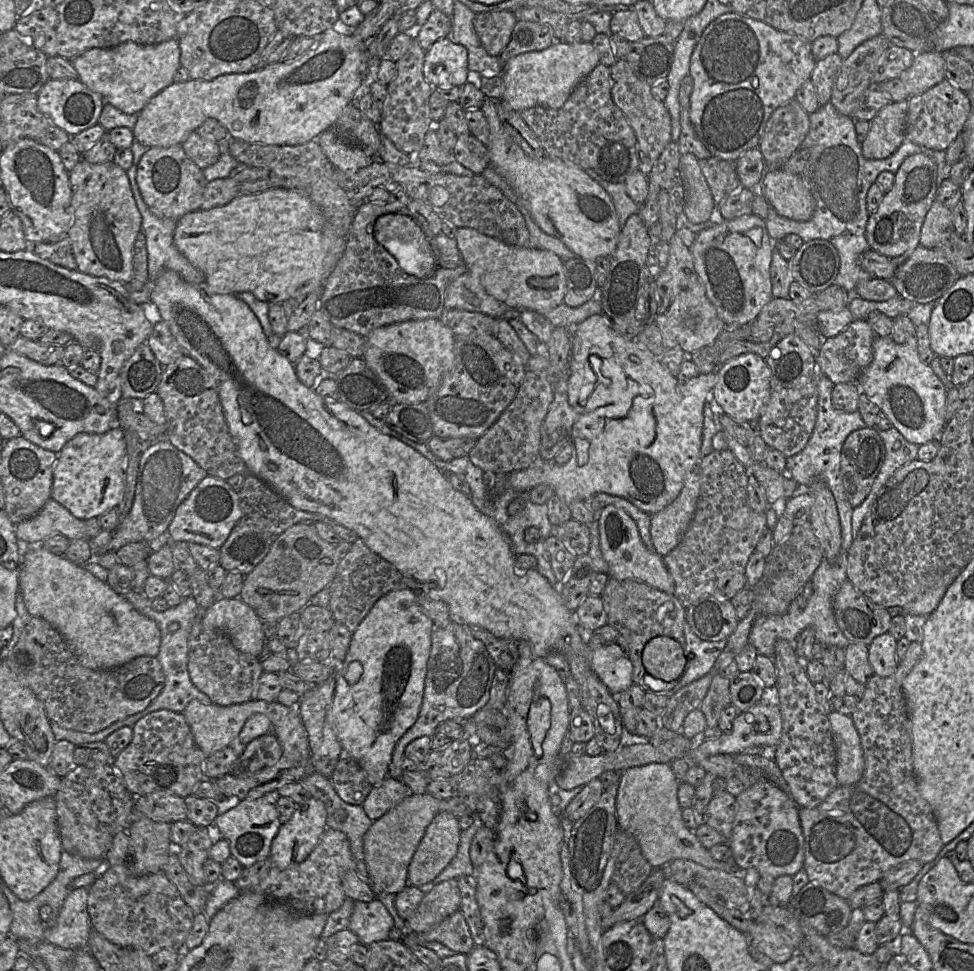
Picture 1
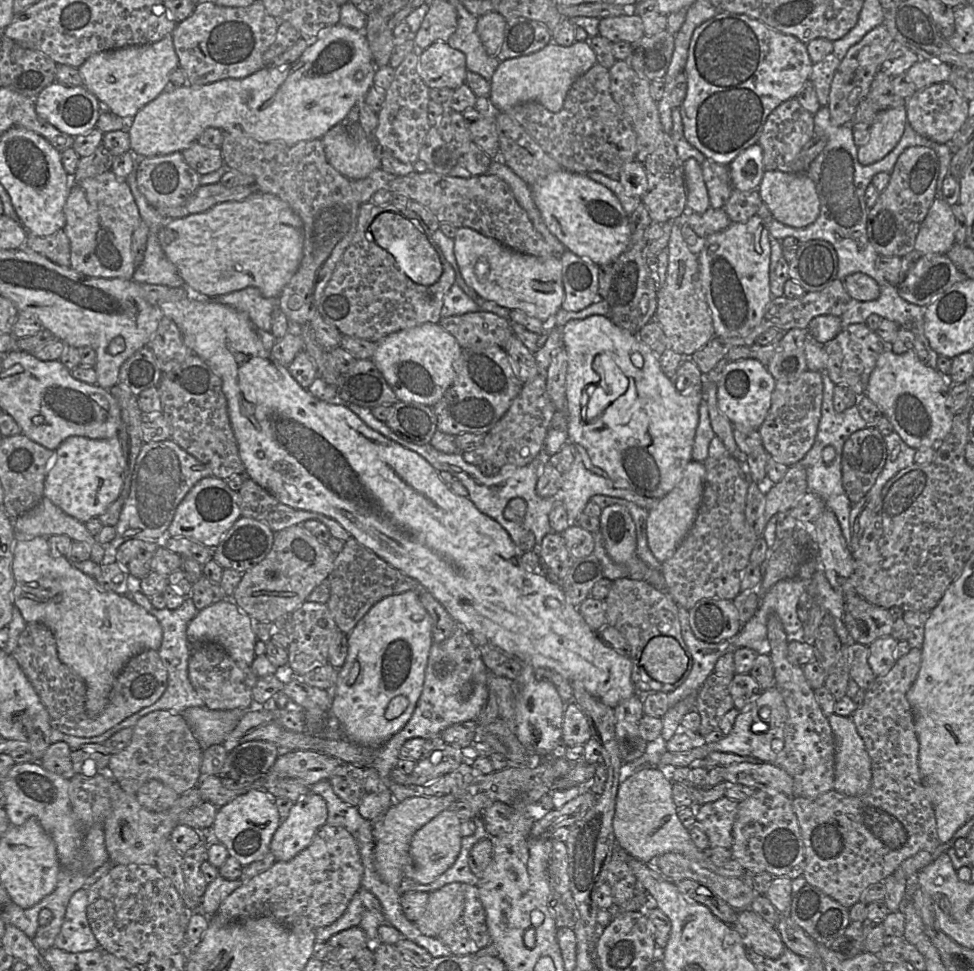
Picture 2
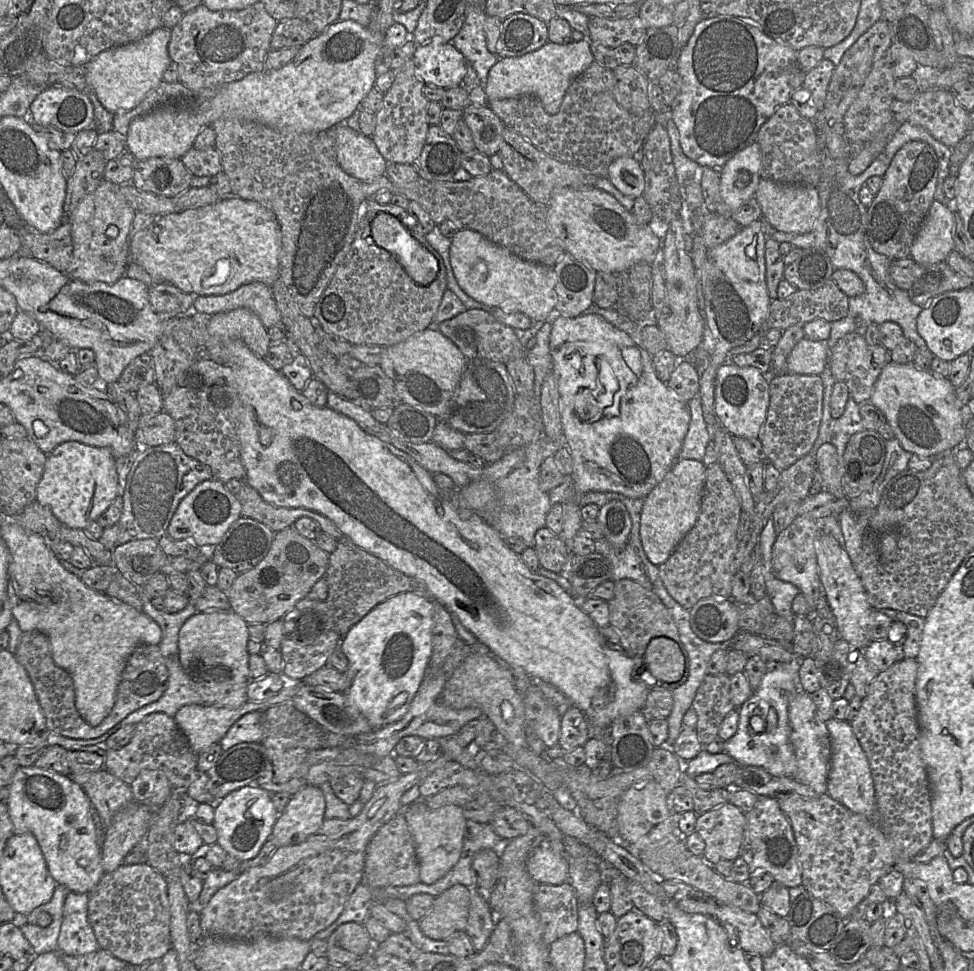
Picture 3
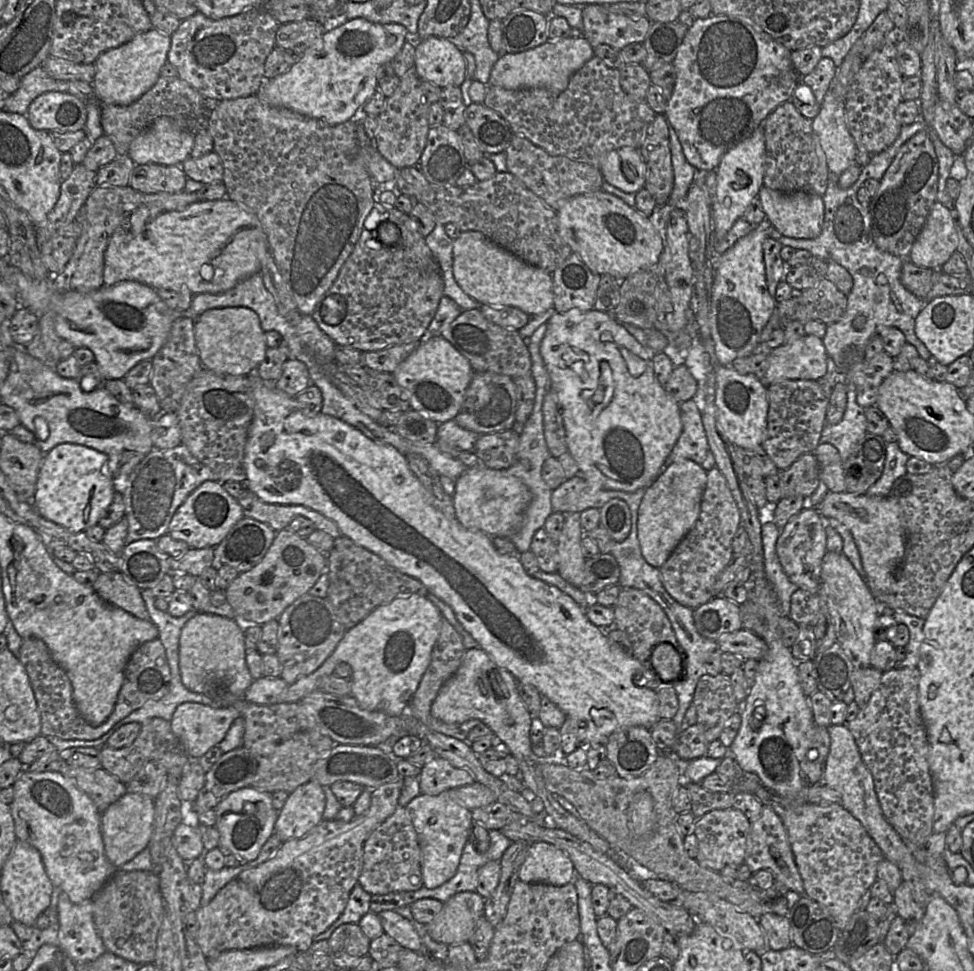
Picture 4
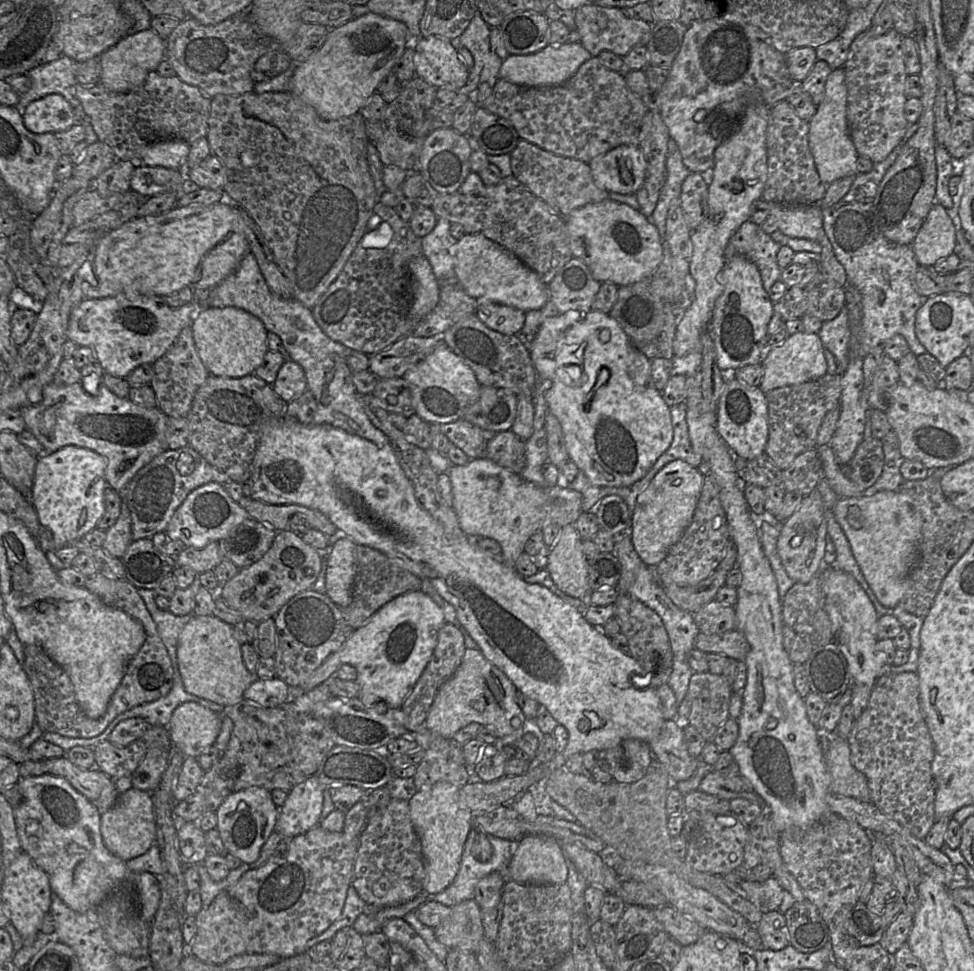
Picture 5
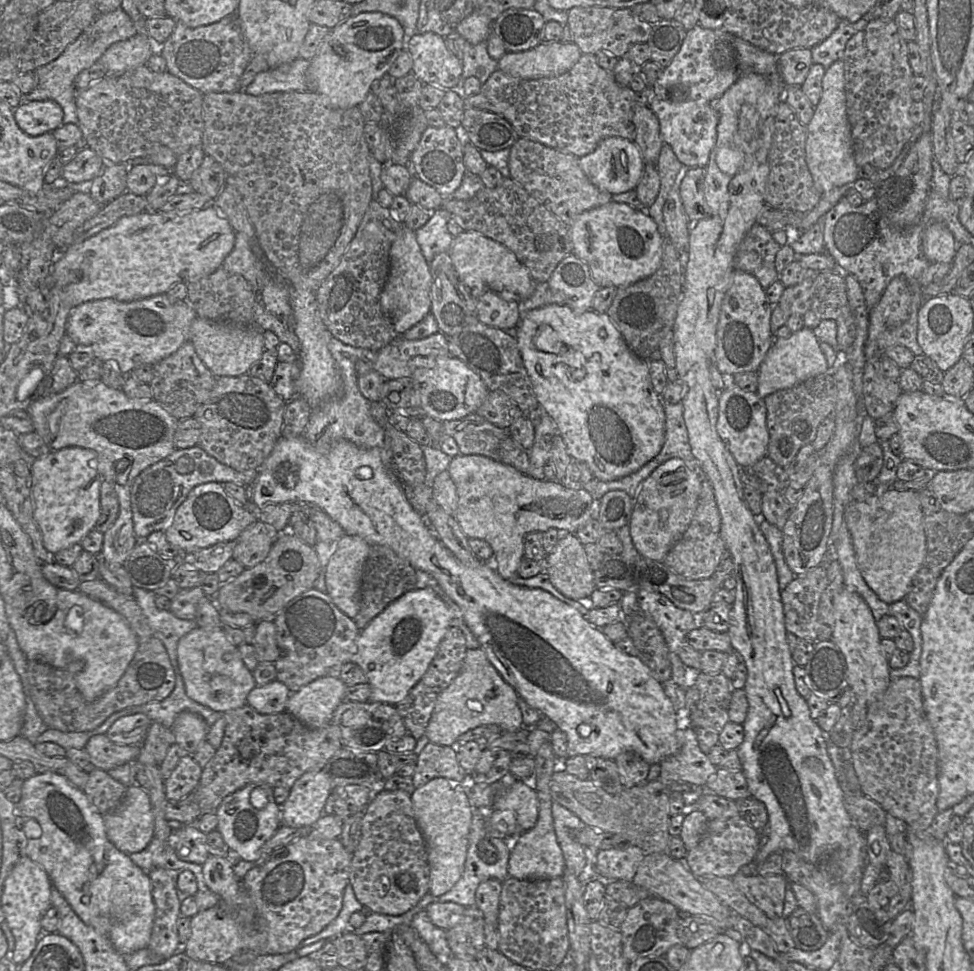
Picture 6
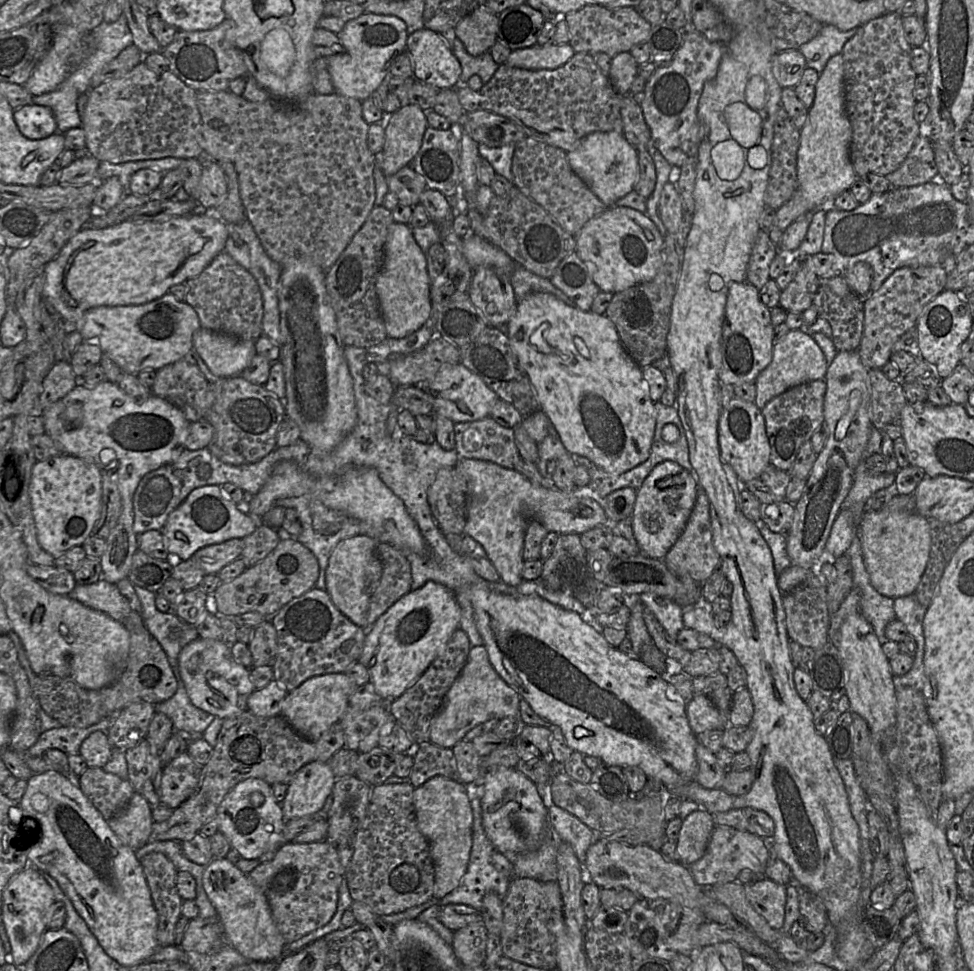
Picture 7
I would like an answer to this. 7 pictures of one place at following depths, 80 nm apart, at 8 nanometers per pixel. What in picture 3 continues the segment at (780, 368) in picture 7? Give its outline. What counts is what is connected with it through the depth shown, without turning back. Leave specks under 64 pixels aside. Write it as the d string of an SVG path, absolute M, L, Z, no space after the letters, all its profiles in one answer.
M801 339L791 351L788 360L788 373L819 376L828 360L825 343Z

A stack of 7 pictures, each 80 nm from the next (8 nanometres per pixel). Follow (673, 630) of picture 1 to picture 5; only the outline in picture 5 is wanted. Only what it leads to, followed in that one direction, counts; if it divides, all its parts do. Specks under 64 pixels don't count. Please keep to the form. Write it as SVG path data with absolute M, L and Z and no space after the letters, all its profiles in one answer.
M621 594L616 603L615 618L620 625L620 631L627 637L630 654L645 670L646 674L640 676L639 687L652 687L658 689L668 684L673 667L673 652L670 639L661 617L641 601L629 594Z

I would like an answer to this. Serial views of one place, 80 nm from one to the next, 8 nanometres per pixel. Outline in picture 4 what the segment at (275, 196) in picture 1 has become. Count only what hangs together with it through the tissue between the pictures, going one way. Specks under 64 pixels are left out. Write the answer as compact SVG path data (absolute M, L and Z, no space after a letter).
M228 198L199 201L181 211L164 212L148 223L139 234L130 231L128 215L128 226L114 232L105 251L103 284L112 286L131 280L147 284L155 290L188 289L193 295L217 294L233 288L255 273L260 273L260 259L266 254L267 245L267 236L256 215Z

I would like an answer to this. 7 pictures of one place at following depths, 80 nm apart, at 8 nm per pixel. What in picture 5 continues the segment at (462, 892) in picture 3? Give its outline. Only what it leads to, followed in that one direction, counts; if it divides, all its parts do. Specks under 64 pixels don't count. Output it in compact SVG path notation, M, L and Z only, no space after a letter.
M475 899L451 907L447 918L434 928L434 934L448 949L460 949L476 955L484 938L484 928L481 909Z

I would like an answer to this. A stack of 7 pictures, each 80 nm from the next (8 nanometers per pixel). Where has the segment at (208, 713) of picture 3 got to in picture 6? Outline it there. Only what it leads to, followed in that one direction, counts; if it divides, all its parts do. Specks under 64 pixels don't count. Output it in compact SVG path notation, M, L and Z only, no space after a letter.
M182 711L176 716L170 729L175 737L175 742L187 754L192 755L198 746L207 740L210 726L199 714Z

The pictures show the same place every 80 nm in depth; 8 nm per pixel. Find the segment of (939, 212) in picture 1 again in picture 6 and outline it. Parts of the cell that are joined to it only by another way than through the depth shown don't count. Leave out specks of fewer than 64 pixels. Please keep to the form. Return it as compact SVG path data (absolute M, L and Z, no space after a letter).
M942 222L929 223L922 234L922 251L931 263L952 263L958 245L949 228Z

